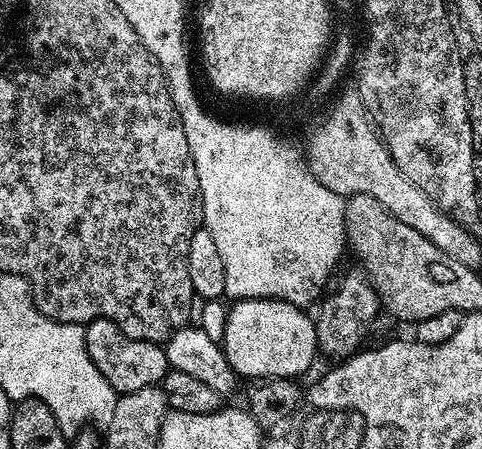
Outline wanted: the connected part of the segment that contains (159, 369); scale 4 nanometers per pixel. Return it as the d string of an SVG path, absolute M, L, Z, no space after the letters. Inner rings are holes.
M106 317L87 321L84 328L88 355L92 363L96 363L96 371L100 371L100 375L108 379L115 393L121 395L149 385L157 385L166 376L168 372L166 351L161 344L132 339L124 335L124 331L115 321L110 321Z

